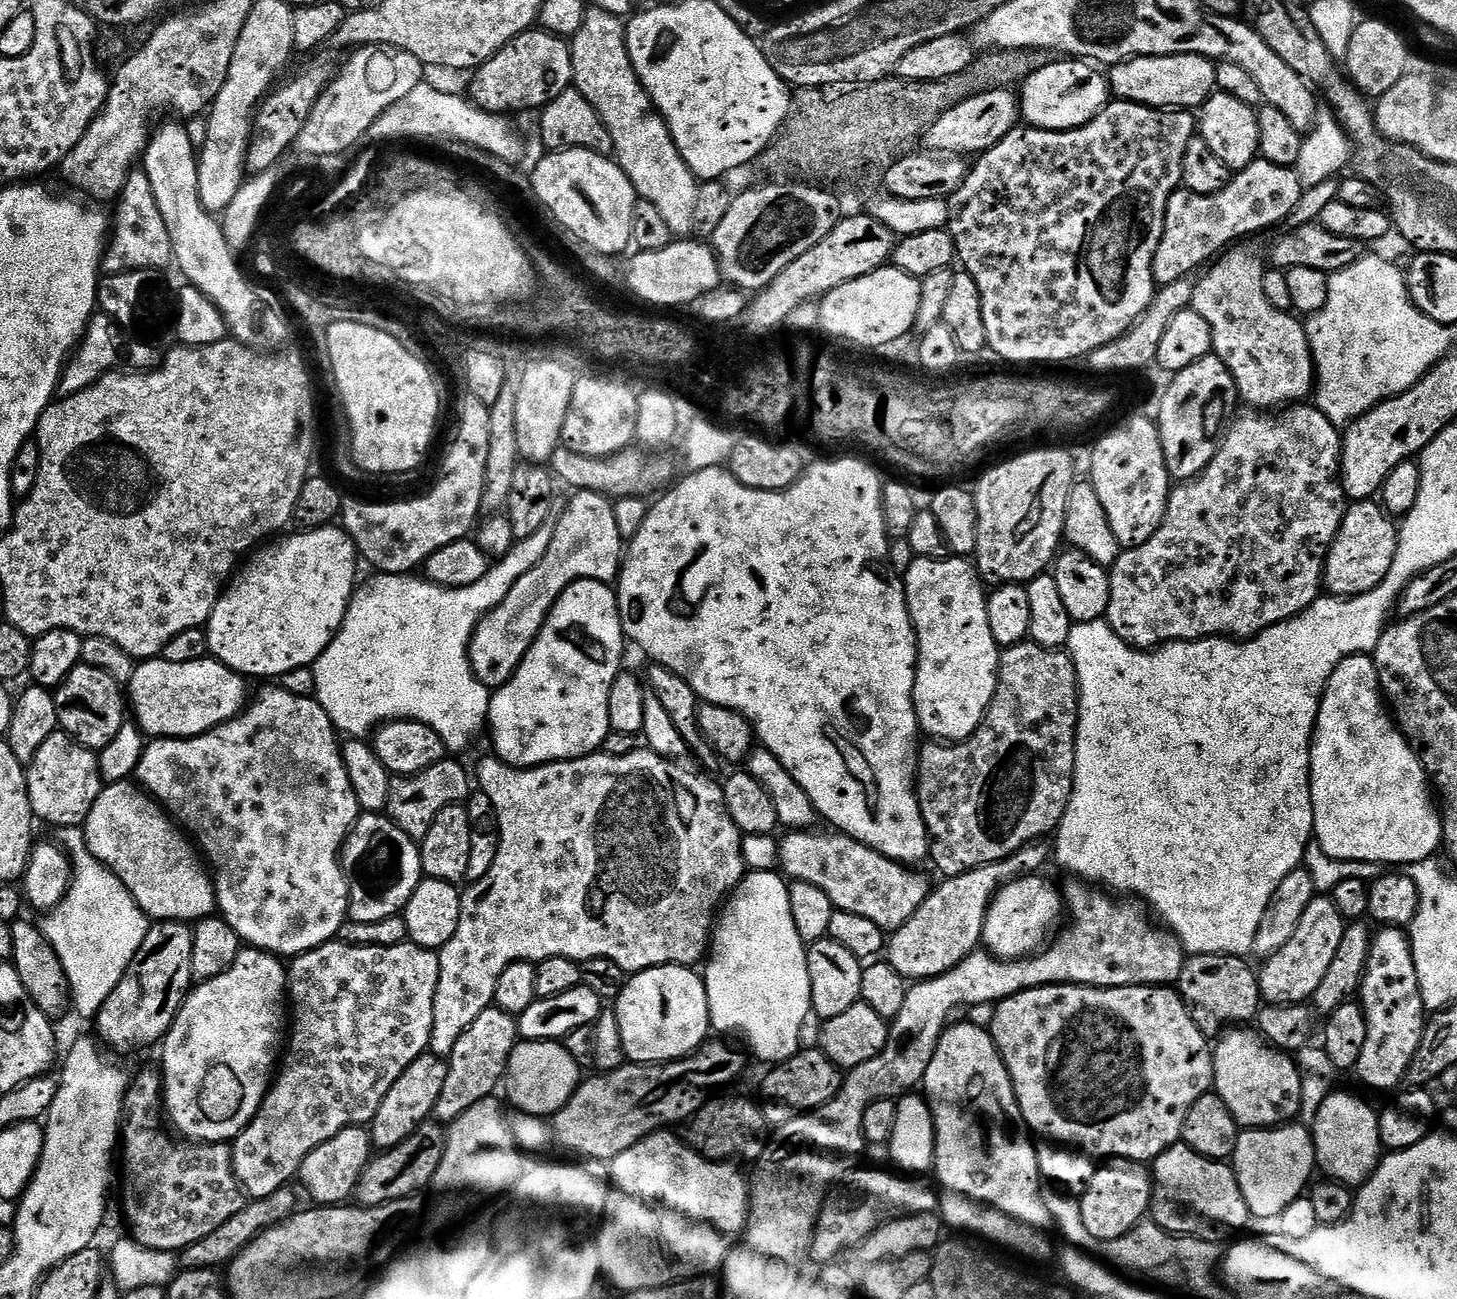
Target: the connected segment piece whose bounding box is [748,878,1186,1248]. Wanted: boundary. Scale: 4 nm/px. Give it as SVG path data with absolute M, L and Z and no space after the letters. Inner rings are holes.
M1072 878L1069 881L1068 885L1063 885L1062 895L1066 901L1067 911L1069 913L1072 911L1072 925L1060 937L1059 935L1055 937L1057 940L1053 948L1046 949L1044 953L1041 951L1035 958L1009 961L997 958L984 950L981 950L982 952L969 951L963 959L939 975L913 983L902 1002L902 1008L891 1021L888 1044L871 1058L861 1059L853 1067L857 1068L849 1076L847 1073L843 1077L840 1091L827 1104L800 1114L804 1116L796 1116L793 1120L786 1121L773 1134L772 1141L765 1146L764 1157L756 1168L756 1181L753 1179L750 1184L750 1210L755 1212L756 1216L764 1216L764 1228L760 1228L760 1232L752 1232L752 1236L760 1236L760 1240L748 1240L748 1244L807 1244L810 1248L812 1247L818 1220L784 1220L784 1216L780 1216L780 1212L792 1212L792 1208L808 1208L808 1204L816 1200L816 1188L804 1188L804 1184L808 1184L808 1180L804 1180L804 1176L808 1176L804 1168L808 1168L808 1160L812 1160L812 1152L827 1152L836 1156L840 1152L863 1150L864 1142L866 1143L863 1114L870 1105L868 1095L871 1094L872 1088L878 1087L879 1084L888 1084L891 1080L900 1080L903 1076L913 1076L916 1082L923 1081L924 1072L932 1060L936 1044L940 1041L940 1035L946 1027L944 1015L955 1004L968 1004L971 1000L976 1004L984 1004L987 1000L996 1002L1005 996L1012 995L1013 992L1021 992L1022 989L1032 988L1037 984L1079 982L1100 986L1111 981L1113 979L1111 976L1115 972L1137 972L1140 975L1137 977L1147 978L1152 982L1179 981L1180 971L1186 959L1186 949L1180 939L1167 927L1155 928L1152 925L1153 917L1139 899L1121 898L1103 887L1093 886L1080 878Z

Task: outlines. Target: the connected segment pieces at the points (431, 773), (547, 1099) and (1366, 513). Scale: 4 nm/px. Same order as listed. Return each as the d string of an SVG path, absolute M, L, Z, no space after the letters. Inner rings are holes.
M445 758L430 766L425 772L413 776L392 776L388 794L386 815L394 821L409 838L417 842L424 840L430 822L451 804L464 804L474 791L474 780L459 764L459 759Z
M524 1040L517 1043L512 1057L508 1059L506 1088L521 1112L535 1114L555 1114L572 1097L582 1075L576 1069L576 1060L563 1048L563 1043L550 1040Z
M1365 498L1359 502L1349 503L1349 508L1341 515L1340 528L1331 537L1322 560L1322 584L1331 595L1346 597L1368 592L1375 587L1390 570L1392 559L1396 557L1398 543L1398 528L1384 517L1383 512L1371 499Z

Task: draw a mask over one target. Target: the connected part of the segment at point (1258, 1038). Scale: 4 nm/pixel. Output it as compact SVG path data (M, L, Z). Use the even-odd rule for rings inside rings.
M1236 1026L1228 1030L1233 1032L1225 1031L1217 1044L1215 1041L1212 1052L1215 1091L1236 1114L1241 1114L1247 1108L1280 1108L1283 1104L1298 1099L1305 1084L1299 1063L1293 1057L1291 1060L1287 1051L1269 1043L1259 1031L1251 1032L1242 1027L1246 1026Z

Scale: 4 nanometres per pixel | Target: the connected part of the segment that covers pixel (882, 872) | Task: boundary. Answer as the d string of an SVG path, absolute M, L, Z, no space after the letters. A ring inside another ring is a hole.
M788 830L779 841L780 862L779 867L783 875L797 880L806 880L818 886L826 898L830 898L833 909L852 914L862 914L870 918L882 930L898 929L922 906L922 902L928 897L930 884L911 867L905 866L898 860L892 860L881 852L875 852L869 844L863 844L861 840L853 840L852 837L843 834L828 832L816 832L817 830Z

